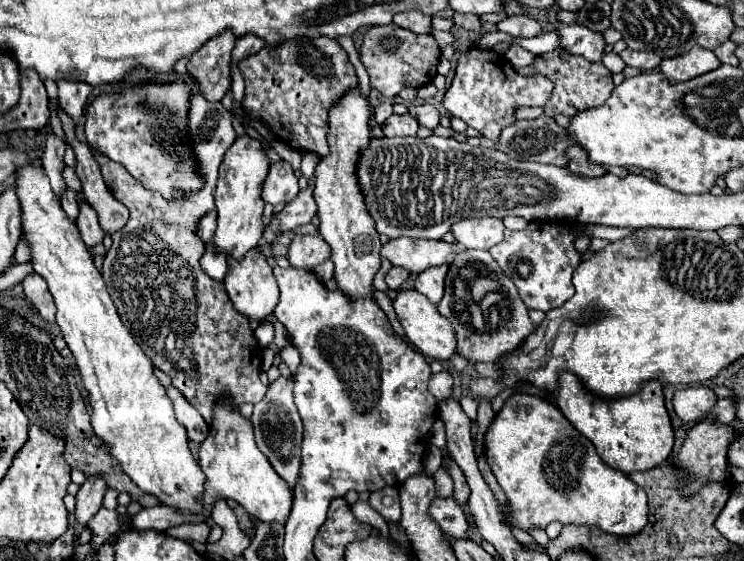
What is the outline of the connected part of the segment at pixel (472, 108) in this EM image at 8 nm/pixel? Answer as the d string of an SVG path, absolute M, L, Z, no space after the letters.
M469 48L457 62L455 78L445 92L443 106L451 116L461 118L467 126L479 130L481 136L497 142L501 130L515 122L513 112L517 106L543 106L551 96L551 90L553 82L543 76L519 76L503 54L497 54L493 50Z

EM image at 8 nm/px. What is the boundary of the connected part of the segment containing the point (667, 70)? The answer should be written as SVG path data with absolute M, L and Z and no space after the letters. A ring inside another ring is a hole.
M695 46L693 50L689 50L683 56L663 60L659 64L659 70L667 76L667 80L671 84L677 84L677 82L685 82L695 76L701 76L705 72L711 72L719 66L721 66L721 62L717 60L717 56L711 50L703 50L703 48Z

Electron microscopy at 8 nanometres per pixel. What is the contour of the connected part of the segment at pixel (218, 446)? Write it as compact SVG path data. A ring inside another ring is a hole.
M227 398L215 404L215 422L209 430L209 436L203 440L199 448L199 466L207 476L205 494L201 496L201 502L205 502L205 512L211 512L211 506L217 498L223 500L233 498L247 512L253 512L255 520L263 520L269 524L271 522L285 524L289 520L289 510L293 500L289 484L273 470L269 460L255 446L251 422L245 420L239 414L239 410L229 404ZM229 430L237 430L235 444L229 442L231 438Z

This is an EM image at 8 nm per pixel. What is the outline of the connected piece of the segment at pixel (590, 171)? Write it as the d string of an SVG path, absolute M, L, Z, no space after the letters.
M569 146L567 152L565 152L565 156L569 158L567 168L569 168L571 172L579 174L579 176L603 176L603 174L605 174L605 168L599 166L599 164L589 162L589 160L585 158L587 154L585 154L581 148L577 148L577 146Z

